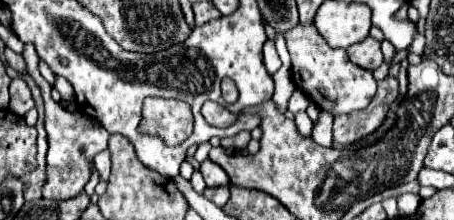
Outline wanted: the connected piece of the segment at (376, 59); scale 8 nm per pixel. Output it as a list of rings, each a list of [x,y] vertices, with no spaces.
[[[368,37],[366,41],[360,41],[346,51],[348,51],[348,57],[352,63],[356,63],[358,67],[368,69],[368,71],[378,69],[384,61],[382,51],[380,51],[380,41],[376,41],[374,37]]]

